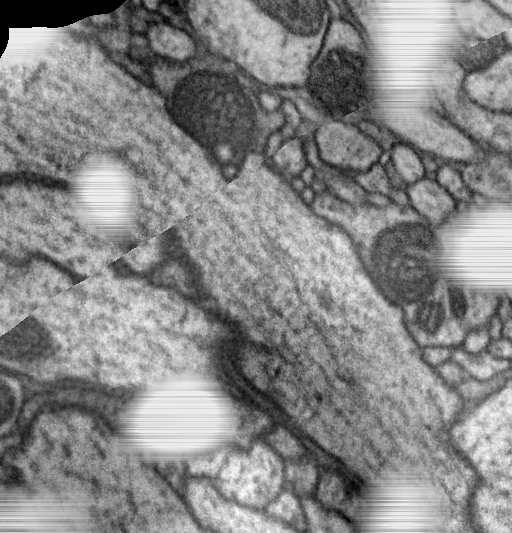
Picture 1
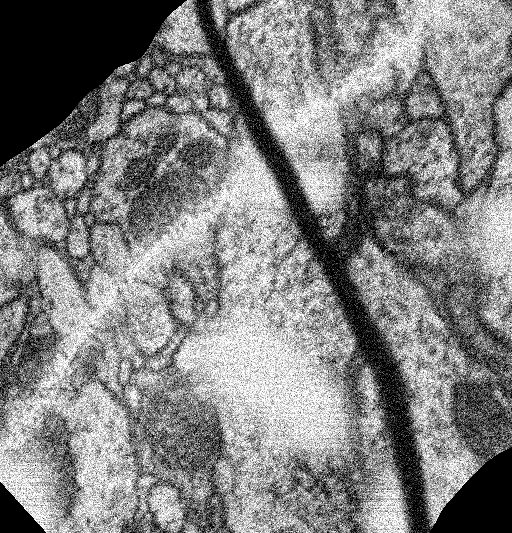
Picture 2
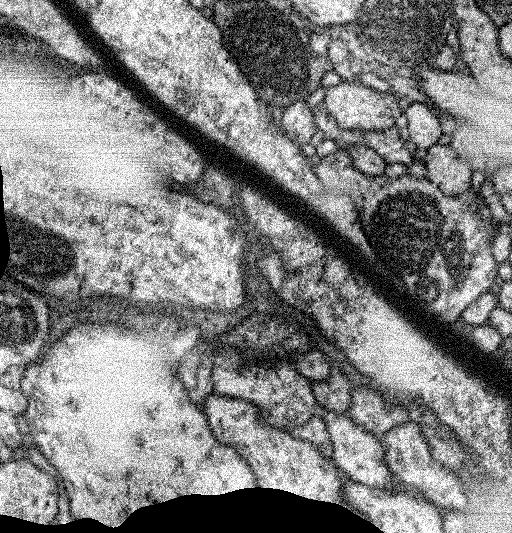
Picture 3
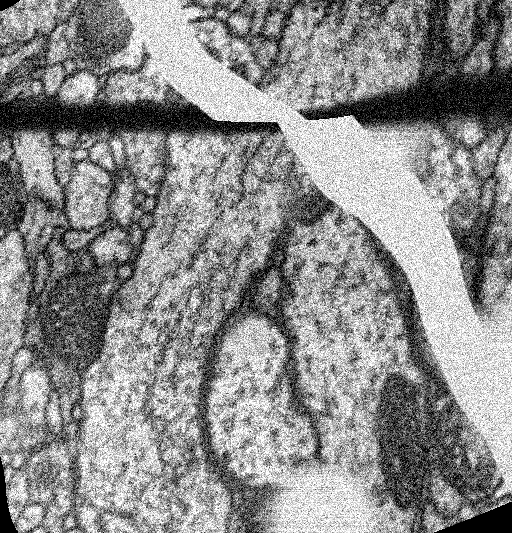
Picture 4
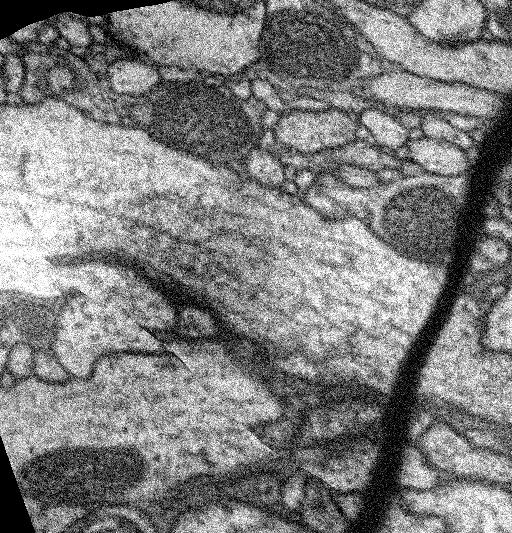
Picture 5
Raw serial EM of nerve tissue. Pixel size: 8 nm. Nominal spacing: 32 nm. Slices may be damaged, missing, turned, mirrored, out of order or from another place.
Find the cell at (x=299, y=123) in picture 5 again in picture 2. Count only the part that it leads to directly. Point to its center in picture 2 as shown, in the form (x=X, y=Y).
(x=149, y=321)

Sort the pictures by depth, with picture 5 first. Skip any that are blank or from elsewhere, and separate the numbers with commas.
5, 3, 1, 2, 4

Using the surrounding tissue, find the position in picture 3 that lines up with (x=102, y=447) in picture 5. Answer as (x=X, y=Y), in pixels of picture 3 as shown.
(x=41, y=228)

